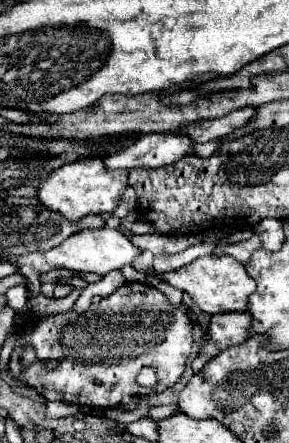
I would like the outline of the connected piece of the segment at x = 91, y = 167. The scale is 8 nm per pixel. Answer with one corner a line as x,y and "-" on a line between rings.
91,156
81,162
71,162
51,172
49,178
39,186
39,200
55,212
61,212
69,220
79,220
89,214
113,212
129,186
129,170
109,170
101,156

